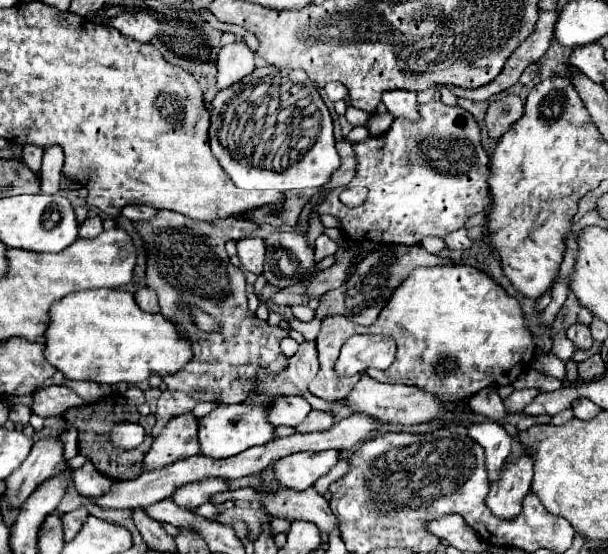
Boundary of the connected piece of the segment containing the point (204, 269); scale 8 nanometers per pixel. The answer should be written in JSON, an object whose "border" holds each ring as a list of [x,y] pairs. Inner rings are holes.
{"border":[[[157,209],[157,215],[153,219],[145,221],[133,221],[133,227],[137,229],[139,237],[145,243],[145,253],[147,253],[147,271],[145,279],[147,285],[157,291],[159,295],[159,305],[161,313],[177,323],[181,333],[185,337],[191,337],[191,349],[193,357],[185,365],[185,369],[179,369],[175,375],[163,377],[167,383],[167,391],[161,393],[159,403],[157,403],[157,413],[155,413],[155,427],[153,427],[153,437],[165,427],[165,423],[177,415],[191,413],[191,409],[201,403],[201,401],[211,401],[211,403],[239,403],[245,401],[249,391],[253,389],[257,381],[259,369],[269,369],[269,373],[281,373],[287,367],[287,357],[281,353],[279,343],[281,339],[287,337],[287,331],[281,327],[271,327],[267,321],[259,321],[249,309],[247,309],[247,291],[245,291],[245,277],[243,271],[235,265],[229,263],[229,257],[225,253],[225,243],[233,239],[233,223],[231,221],[195,221],[189,217],[183,217],[181,213],[167,211],[167,209]],[[179,301],[185,301],[187,305],[199,307],[217,321],[221,321],[223,331],[221,333],[203,333],[199,331],[191,317],[177,307]]]}

